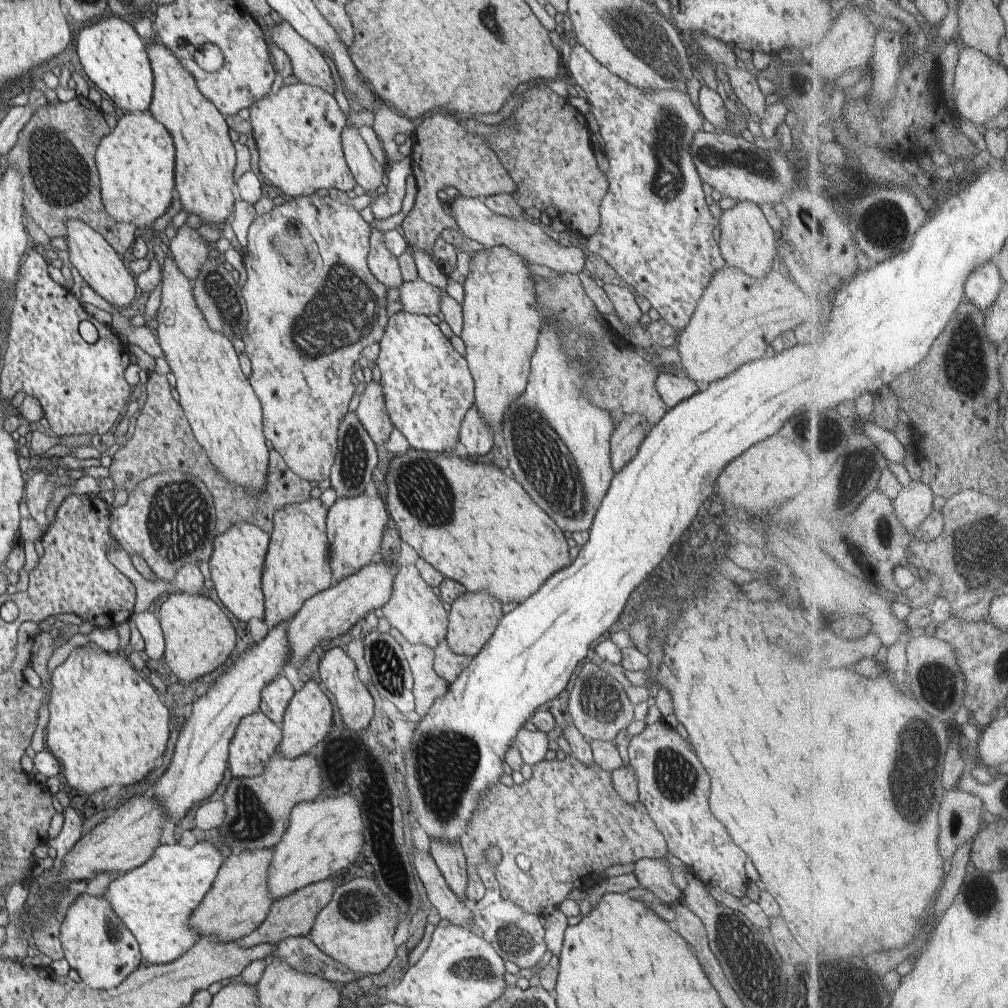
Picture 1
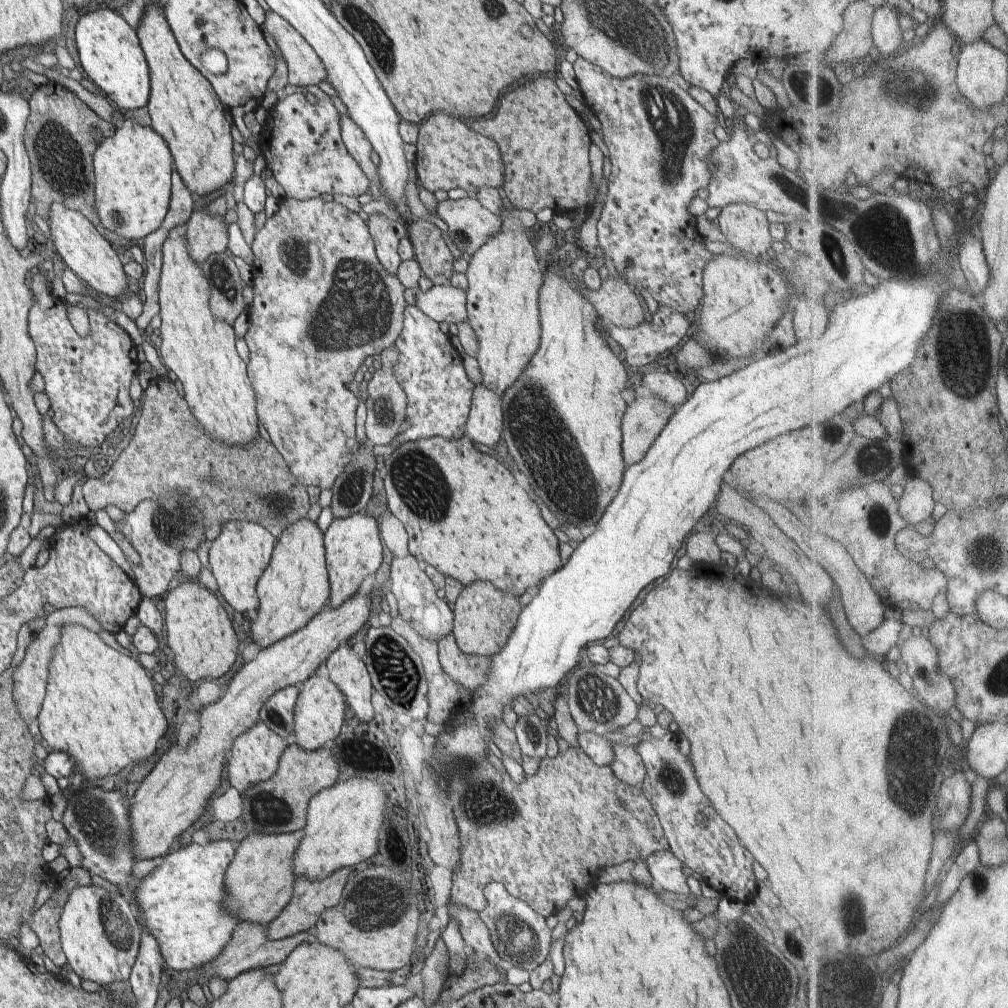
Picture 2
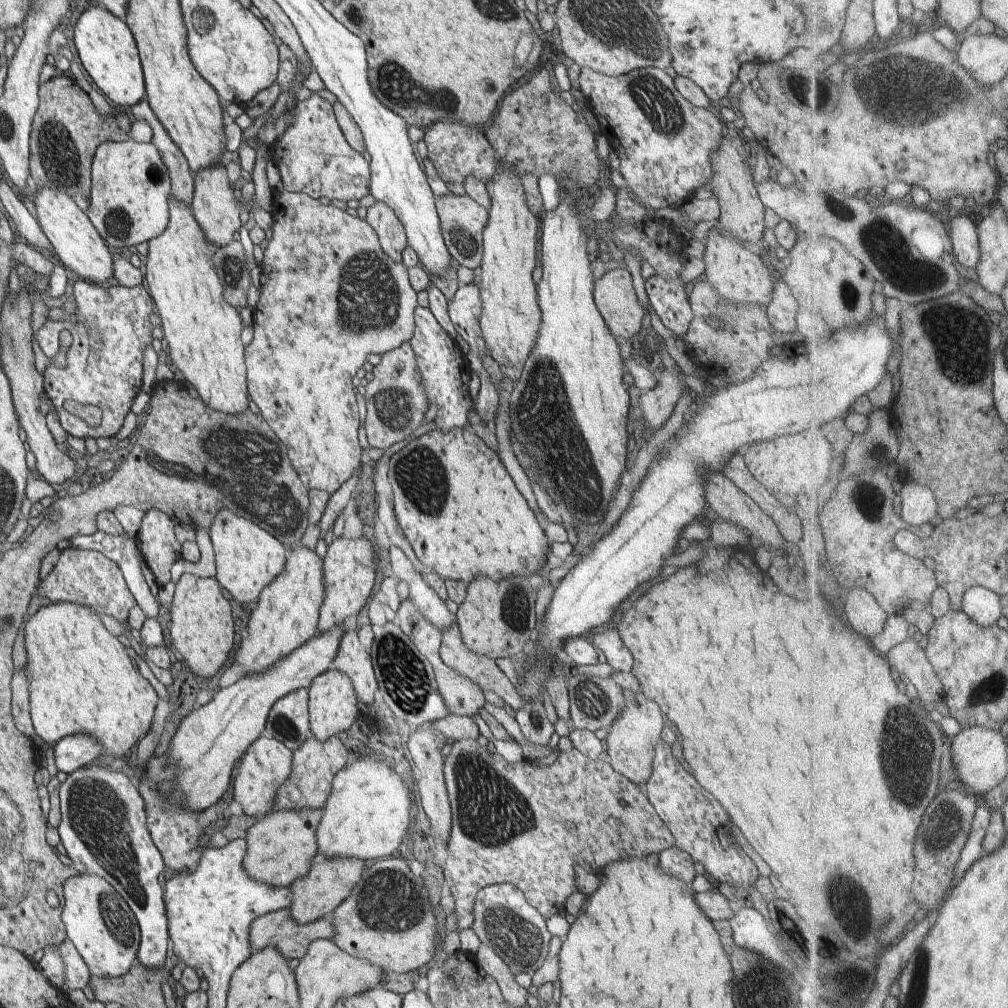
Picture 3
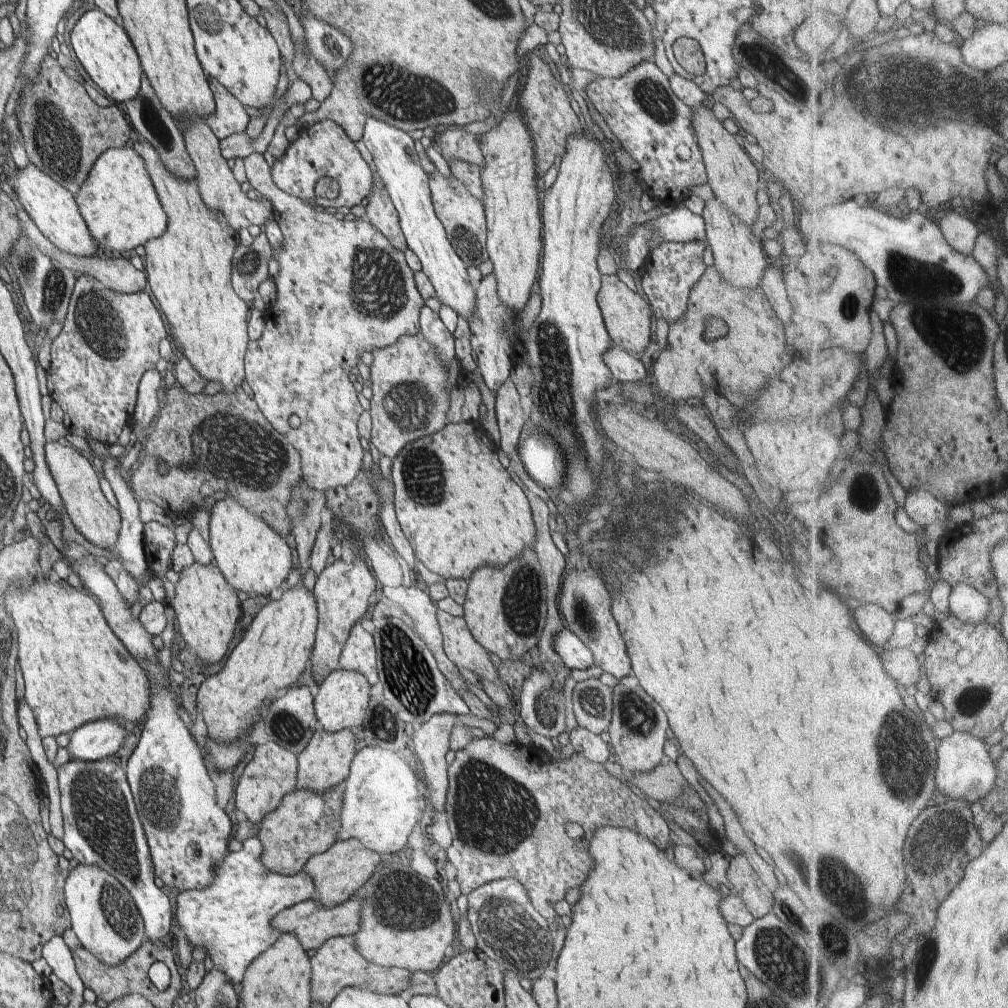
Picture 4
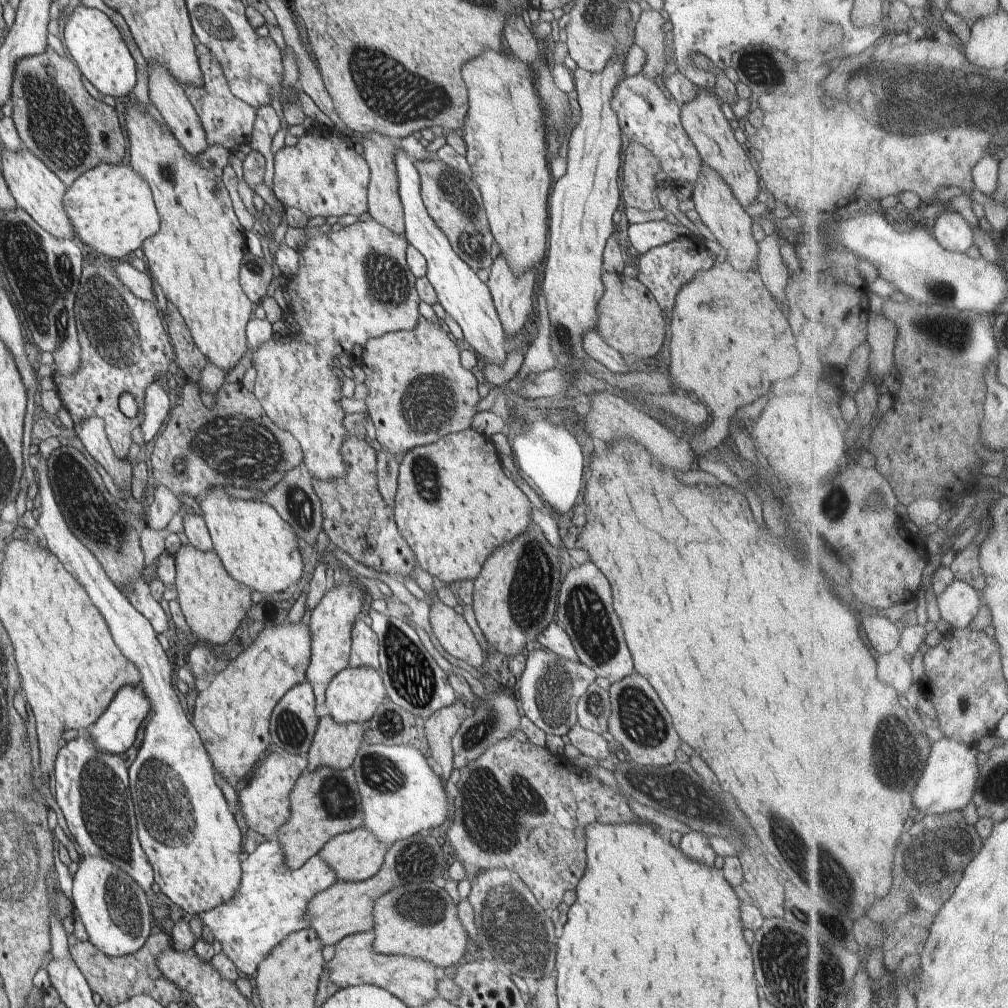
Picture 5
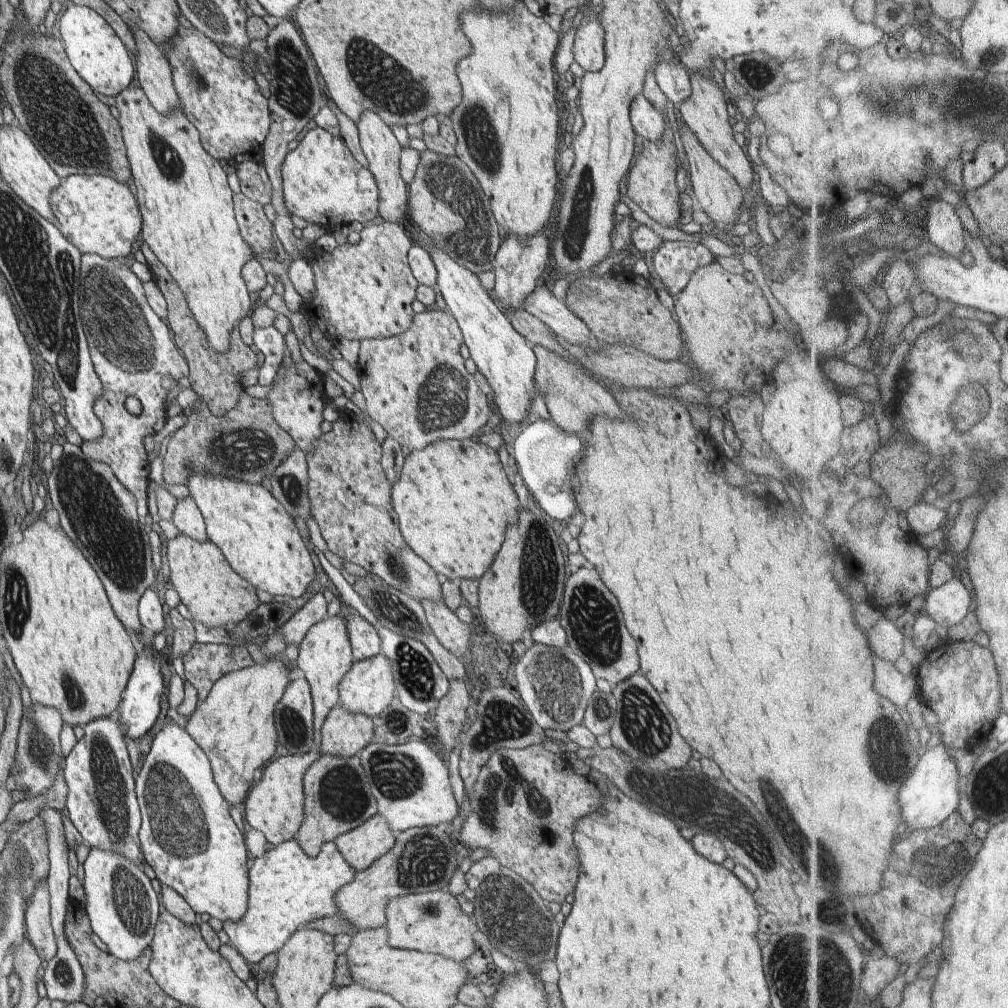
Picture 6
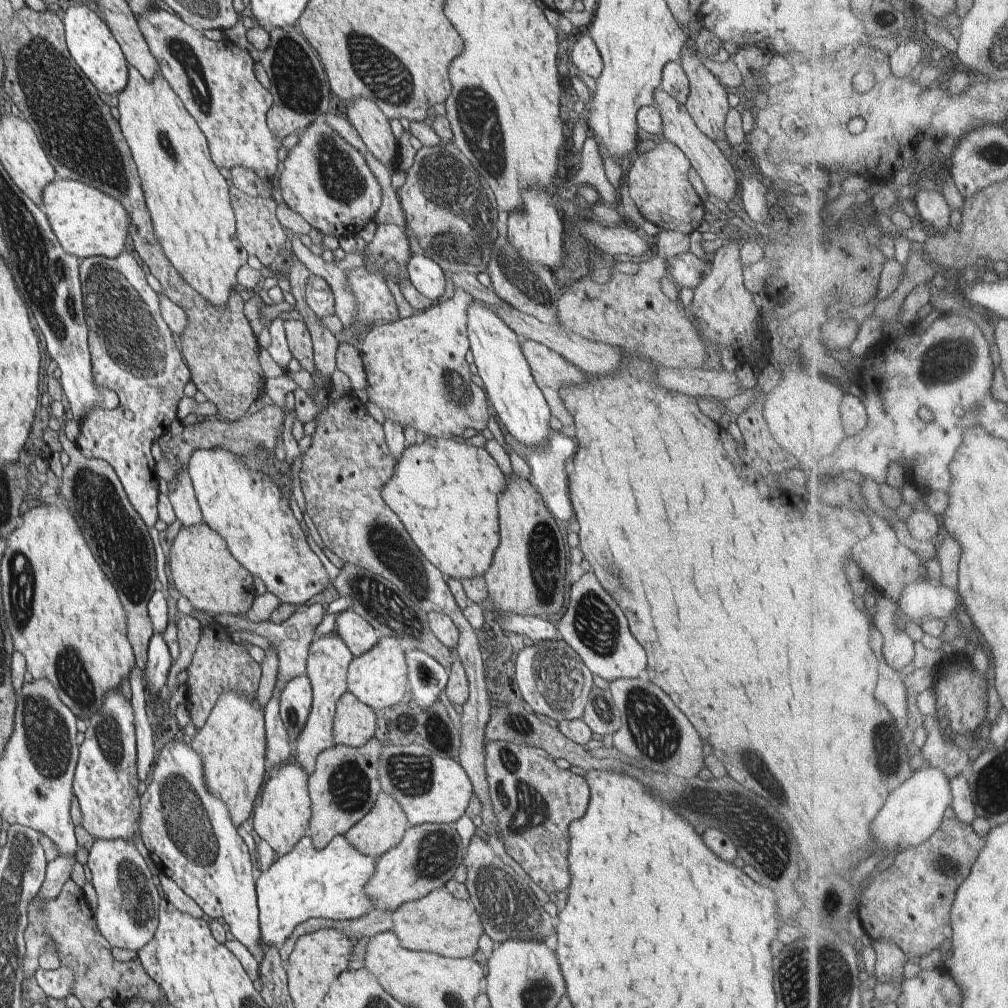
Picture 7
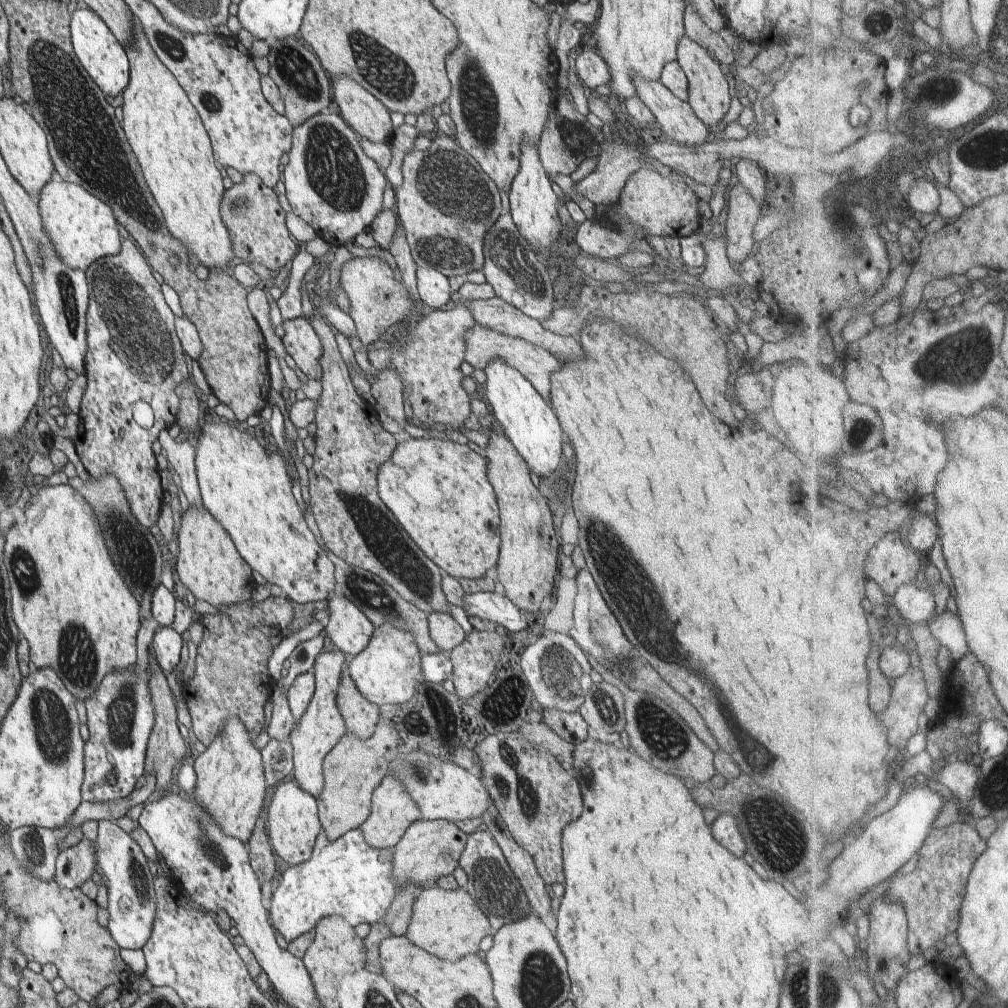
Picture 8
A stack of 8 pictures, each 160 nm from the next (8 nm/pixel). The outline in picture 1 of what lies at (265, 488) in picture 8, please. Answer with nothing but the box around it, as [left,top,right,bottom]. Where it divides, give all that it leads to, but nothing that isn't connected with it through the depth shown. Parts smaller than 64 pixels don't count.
[209,522,269,622]

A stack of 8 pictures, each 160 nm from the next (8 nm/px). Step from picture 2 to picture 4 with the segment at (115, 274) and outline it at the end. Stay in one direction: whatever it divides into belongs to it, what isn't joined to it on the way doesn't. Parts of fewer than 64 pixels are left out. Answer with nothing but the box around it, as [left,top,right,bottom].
[5,162,98,257]

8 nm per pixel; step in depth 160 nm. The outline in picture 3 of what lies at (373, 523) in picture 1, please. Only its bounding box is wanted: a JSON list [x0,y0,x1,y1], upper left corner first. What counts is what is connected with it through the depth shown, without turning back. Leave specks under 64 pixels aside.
[318,536,380,634]

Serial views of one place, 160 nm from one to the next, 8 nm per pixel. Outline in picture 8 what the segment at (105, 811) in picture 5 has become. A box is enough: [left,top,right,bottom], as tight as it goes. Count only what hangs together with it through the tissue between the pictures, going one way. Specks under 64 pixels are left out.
[81,667,155,803]

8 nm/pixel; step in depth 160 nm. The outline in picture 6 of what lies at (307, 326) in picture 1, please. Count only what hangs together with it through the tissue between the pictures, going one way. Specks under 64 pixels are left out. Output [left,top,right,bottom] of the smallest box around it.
[266,221,419,453]

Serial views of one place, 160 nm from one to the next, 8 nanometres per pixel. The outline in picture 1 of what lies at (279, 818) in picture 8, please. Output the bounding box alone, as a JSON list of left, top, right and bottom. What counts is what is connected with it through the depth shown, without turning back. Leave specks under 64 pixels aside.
[227,710,283,777]

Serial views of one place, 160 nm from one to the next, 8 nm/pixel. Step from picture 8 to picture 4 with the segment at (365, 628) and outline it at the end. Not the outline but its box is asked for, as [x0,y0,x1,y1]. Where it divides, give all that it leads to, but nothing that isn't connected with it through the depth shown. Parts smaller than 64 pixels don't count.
[339,621,378,686]

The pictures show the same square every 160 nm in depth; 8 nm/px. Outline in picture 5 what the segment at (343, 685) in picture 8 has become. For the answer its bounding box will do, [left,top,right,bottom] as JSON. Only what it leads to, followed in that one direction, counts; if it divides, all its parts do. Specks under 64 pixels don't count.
[307,716,364,772]

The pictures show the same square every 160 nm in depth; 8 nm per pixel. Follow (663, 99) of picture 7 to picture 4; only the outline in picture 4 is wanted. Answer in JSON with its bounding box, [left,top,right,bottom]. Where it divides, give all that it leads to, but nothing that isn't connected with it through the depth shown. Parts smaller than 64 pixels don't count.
[702,197,770,289]

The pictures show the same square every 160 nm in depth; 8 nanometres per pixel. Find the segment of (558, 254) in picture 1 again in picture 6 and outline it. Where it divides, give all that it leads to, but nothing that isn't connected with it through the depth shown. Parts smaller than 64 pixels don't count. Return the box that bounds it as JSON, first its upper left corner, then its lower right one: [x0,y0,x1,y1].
[407,149,501,276]

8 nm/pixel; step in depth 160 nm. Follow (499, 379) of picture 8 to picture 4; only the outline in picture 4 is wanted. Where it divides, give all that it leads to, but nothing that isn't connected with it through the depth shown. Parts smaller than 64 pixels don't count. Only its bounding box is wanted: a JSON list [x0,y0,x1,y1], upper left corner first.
[361,117,477,322]

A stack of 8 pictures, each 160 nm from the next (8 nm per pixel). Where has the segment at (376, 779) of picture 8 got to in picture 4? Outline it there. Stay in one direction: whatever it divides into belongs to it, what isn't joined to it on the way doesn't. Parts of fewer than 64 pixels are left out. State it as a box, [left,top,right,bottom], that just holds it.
[258,782,343,875]

